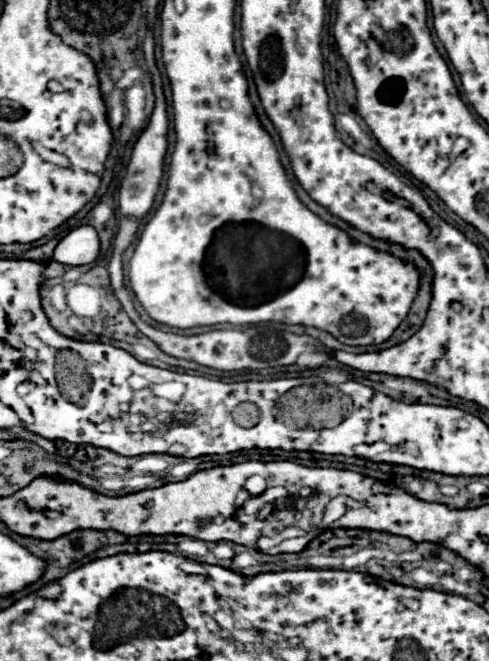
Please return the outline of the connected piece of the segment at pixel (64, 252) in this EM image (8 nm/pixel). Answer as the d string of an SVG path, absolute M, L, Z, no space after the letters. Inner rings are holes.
M81 225L73 229L67 237L59 241L53 258L65 265L87 265L99 255L99 237L91 225Z

